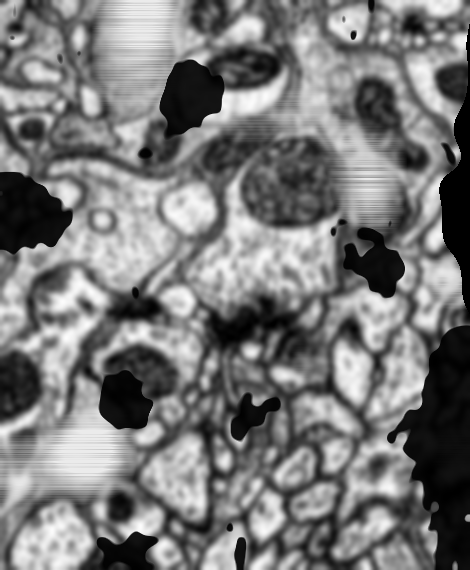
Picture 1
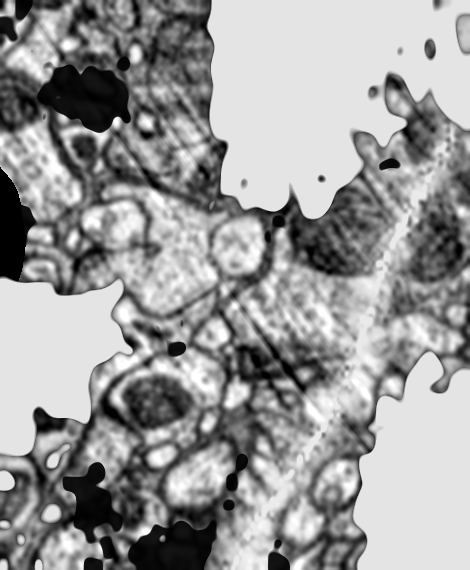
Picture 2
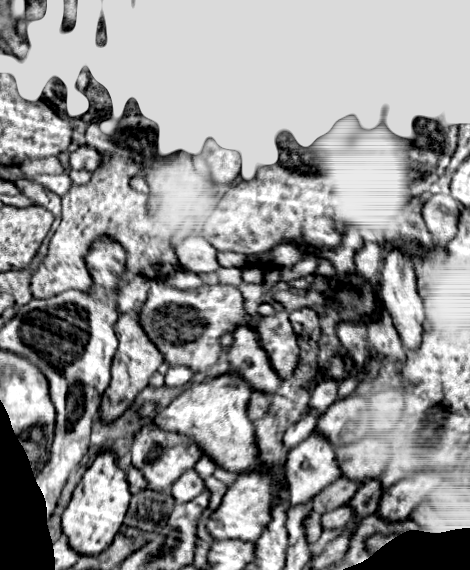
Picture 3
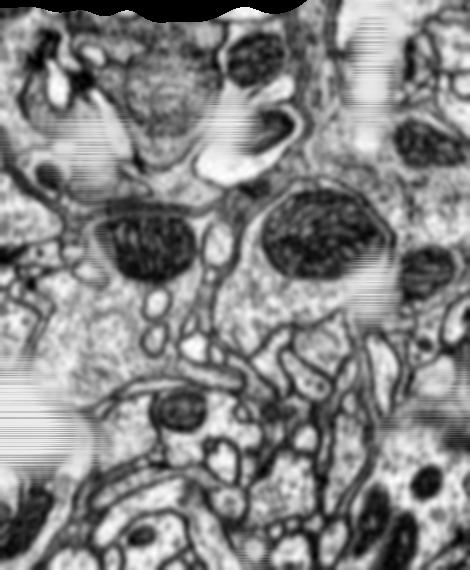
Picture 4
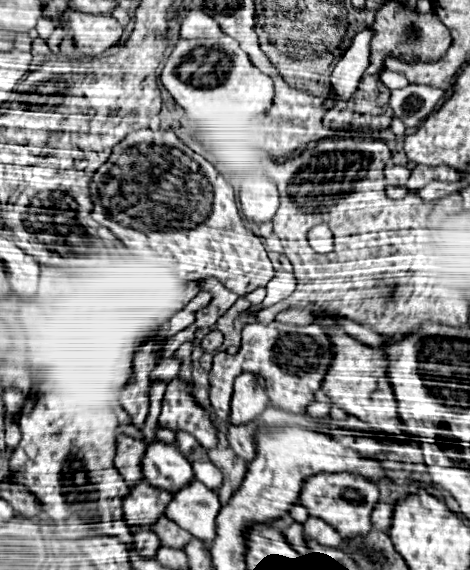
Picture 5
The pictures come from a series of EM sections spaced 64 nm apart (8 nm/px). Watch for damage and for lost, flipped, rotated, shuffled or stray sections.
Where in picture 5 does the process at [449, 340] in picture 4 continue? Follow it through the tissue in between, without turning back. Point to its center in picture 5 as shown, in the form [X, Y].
[22, 273]

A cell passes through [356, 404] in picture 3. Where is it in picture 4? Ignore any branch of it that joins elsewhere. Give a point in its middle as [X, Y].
[294, 556]

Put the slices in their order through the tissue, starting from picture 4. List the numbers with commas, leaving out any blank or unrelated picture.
4, 5, 3, 1, 2

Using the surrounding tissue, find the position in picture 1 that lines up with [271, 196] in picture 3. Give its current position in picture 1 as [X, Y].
[239, 244]

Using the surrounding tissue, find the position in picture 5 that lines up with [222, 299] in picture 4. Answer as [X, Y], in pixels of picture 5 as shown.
[259, 245]

